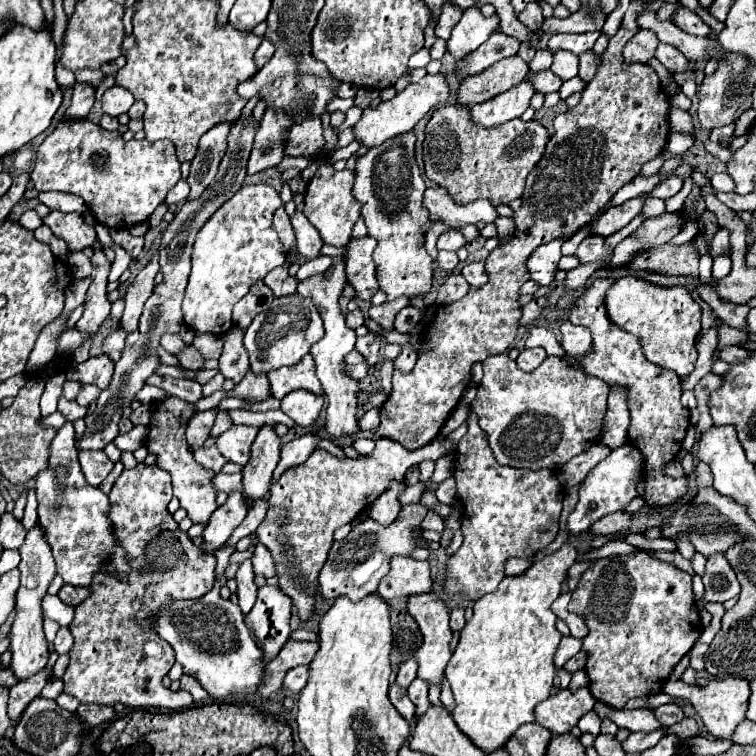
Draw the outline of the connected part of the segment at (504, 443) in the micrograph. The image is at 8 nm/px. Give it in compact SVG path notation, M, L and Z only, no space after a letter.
M506 352L488 356L484 362L484 378L478 384L478 394L470 404L470 410L476 412L480 428L488 438L488 446L494 452L494 458L502 466L512 468L554 468L558 470L570 458L586 452L600 436L602 420L606 414L606 398L608 398L608 384L600 378L586 376L584 372L572 370L562 360L548 356L546 364L540 364L534 372L522 372L514 360L508 358Z

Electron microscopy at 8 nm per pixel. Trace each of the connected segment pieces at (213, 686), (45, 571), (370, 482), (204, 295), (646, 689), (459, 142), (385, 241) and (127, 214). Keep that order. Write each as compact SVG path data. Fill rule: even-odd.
M214 586L208 594L196 600L174 600L170 606L160 608L148 618L148 628L156 632L164 642L168 642L174 648L176 662L184 666L184 674L194 676L202 688L212 696L212 698L224 698L230 694L248 694L256 692L258 684L264 674L264 662L262 662L262 652L252 640L248 628L244 626L244 616L238 608L238 604L224 600L220 596L218 586Z
M34 526L32 530L28 530L24 544L20 546L20 554L22 554L22 562L20 562L20 588L16 594L16 620L12 624L10 630L10 650L12 650L12 672L16 674L16 678L26 680L30 676L34 676L36 672L40 672L46 662L48 662L48 644L44 638L44 630L42 630L42 608L40 602L52 582L52 578L56 576L56 564L52 558L52 550L48 548L48 542L44 538L44 530L40 526Z
M378 440L374 454L362 458L336 458L330 452L314 450L310 458L286 470L282 478L270 488L268 514L258 526L258 540L272 552L280 590L288 594L298 610L300 620L308 620L314 612L314 602L320 600L318 594L318 572L326 562L328 550L334 542L332 532L352 522L360 512L370 506L374 500L388 490L390 482L404 482L404 474L410 466L420 464L422 460L438 460L440 456L454 452L456 442L452 440L432 440L428 446L408 452L394 440Z
M242 186L200 228L192 250L192 272L182 302L188 328L198 334L224 334L232 328L232 308L248 294L250 286L286 262L286 250L272 228L274 212L282 206L272 186Z
M632 552L590 562L588 570L582 574L578 588L572 592L568 610L584 616L588 626L588 636L582 638L582 650L588 654L584 672L590 680L590 692L596 700L612 708L624 708L630 698L660 694L674 666L696 644L700 636L700 616L692 594L690 574L680 570L678 566L654 558L650 552ZM622 580L624 584L628 580L628 596L632 596L632 600L622 598L626 596L626 588L624 594L618 594Z
M442 106L426 126L426 176L444 186L456 204L468 204L478 198L486 198L494 206L510 204L524 192L526 176L542 158L548 138L546 128L536 120L522 122L516 118L500 126L480 128L480 124L472 124L468 106Z
M414 132L394 136L384 144L370 148L356 160L352 194L362 202L362 216L366 220L368 234L378 240L374 250L374 262L378 270L380 288L388 294L388 300L398 296L424 296L432 288L434 260L424 250L422 226L428 222L428 212L422 206L426 184L420 176L420 168L414 158Z
M88 118L62 120L56 130L48 134L46 140L40 144L30 180L34 182L34 188L38 192L58 190L82 196L96 220L108 228L130 228L134 224L146 222L148 216L164 202L168 190L180 180L180 162L170 140L148 142L144 138L126 142L120 132L108 132L98 124L90 122Z

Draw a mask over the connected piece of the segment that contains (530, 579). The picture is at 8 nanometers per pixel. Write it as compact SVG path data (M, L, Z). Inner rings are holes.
M564 544L558 552L534 562L526 574L522 576L506 576L496 592L484 594L474 604L474 614L470 622L466 622L464 630L460 632L458 646L444 670L448 678L456 706L452 710L452 718L462 734L470 738L476 748L482 752L494 752L504 748L504 744L512 738L512 734L528 722L536 722L534 706L546 700L552 694L552 680L554 680L554 652L562 640L562 634L556 628L556 614L550 610L550 604L560 596L562 584L566 580L566 570L574 564L578 552Z

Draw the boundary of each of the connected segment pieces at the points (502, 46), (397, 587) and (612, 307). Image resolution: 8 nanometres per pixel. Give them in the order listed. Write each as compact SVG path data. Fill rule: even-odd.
M494 34L480 48L476 48L476 52L472 52L466 60L456 62L456 76L460 80L474 76L474 74L486 70L488 66L492 66L494 62L514 56L519 47L520 42L515 38L510 38L506 34Z
M394 556L390 560L390 572L380 580L378 594L384 600L408 598L412 594L430 592L432 578L428 562L418 562L408 556Z
M634 276L620 278L604 294L604 306L608 308L608 318L620 328L636 334L642 340L644 356L662 368L674 370L680 378L688 376L696 364L696 338L700 334L700 306L692 300L692 294L682 288L660 288L646 280Z

